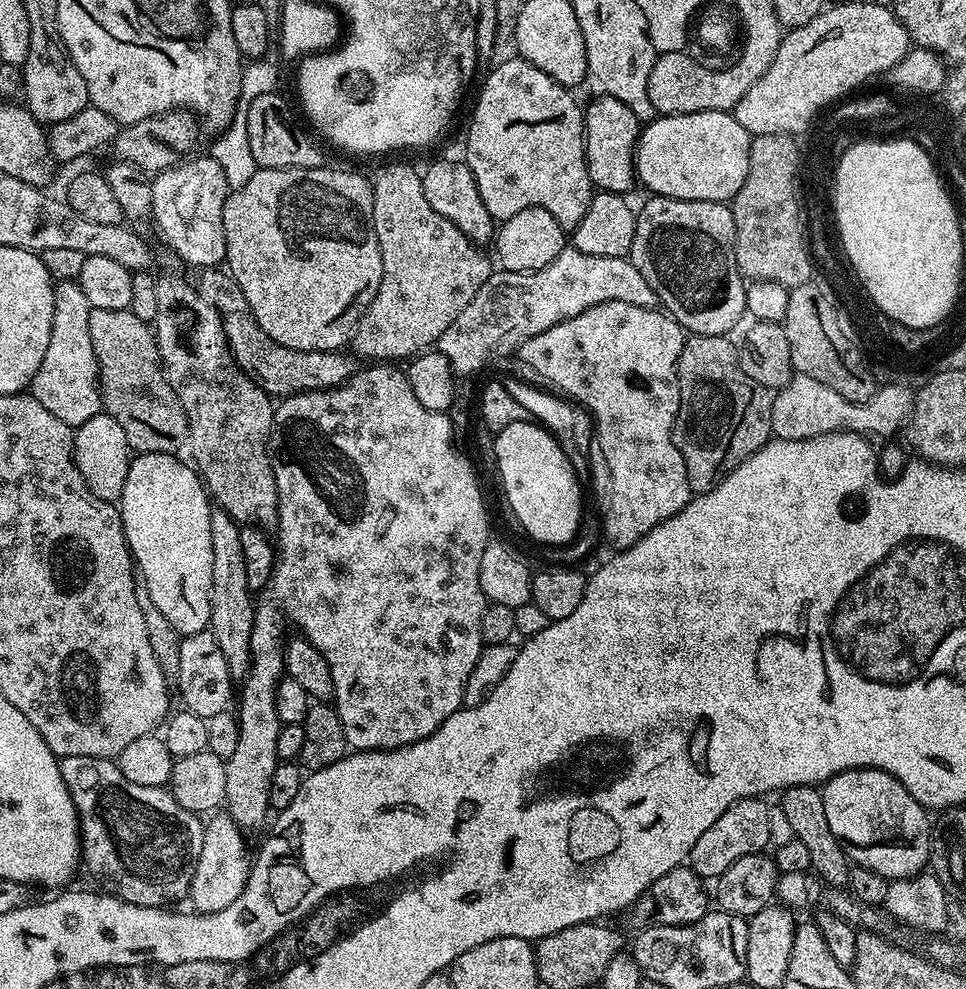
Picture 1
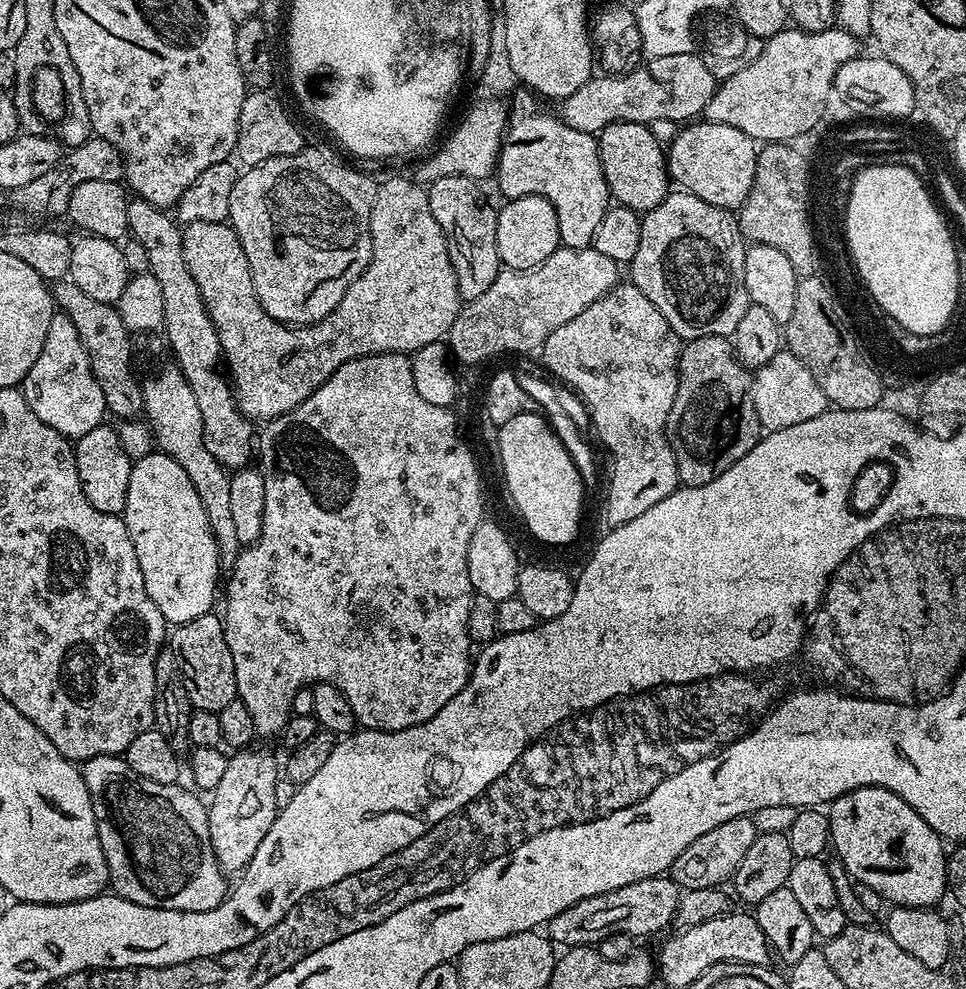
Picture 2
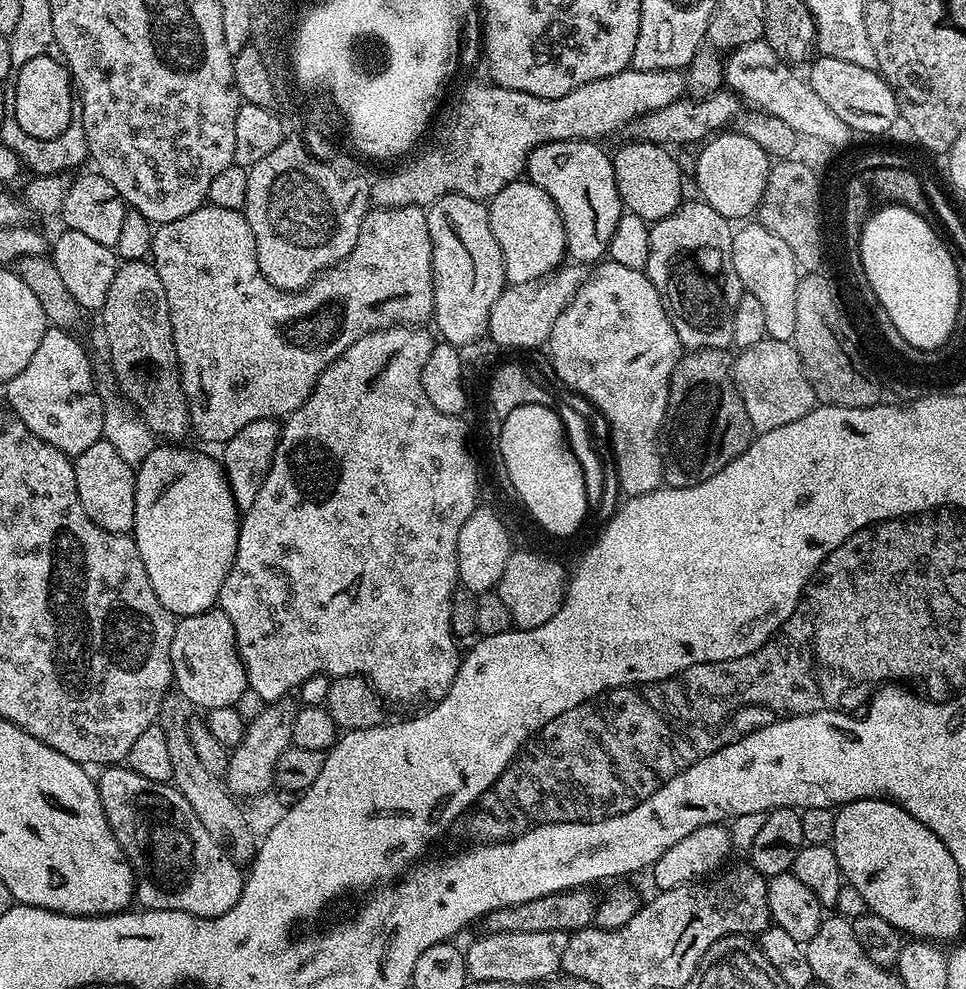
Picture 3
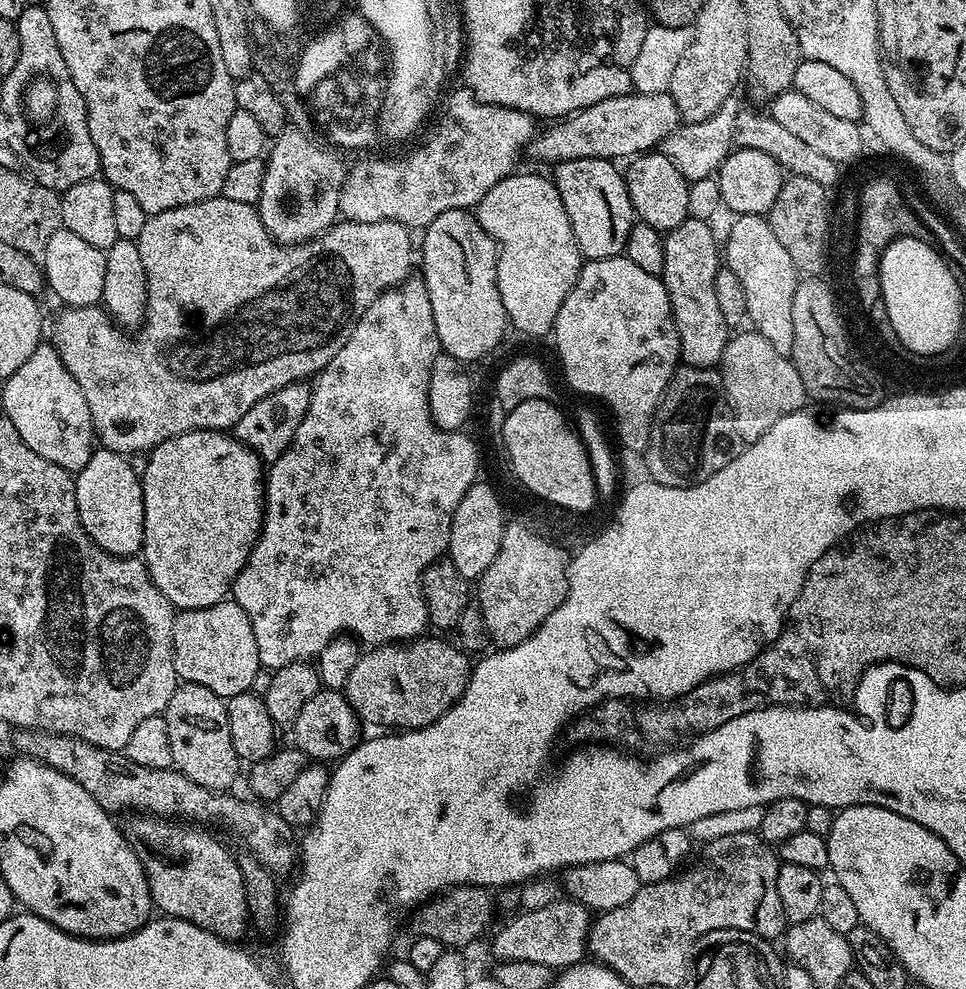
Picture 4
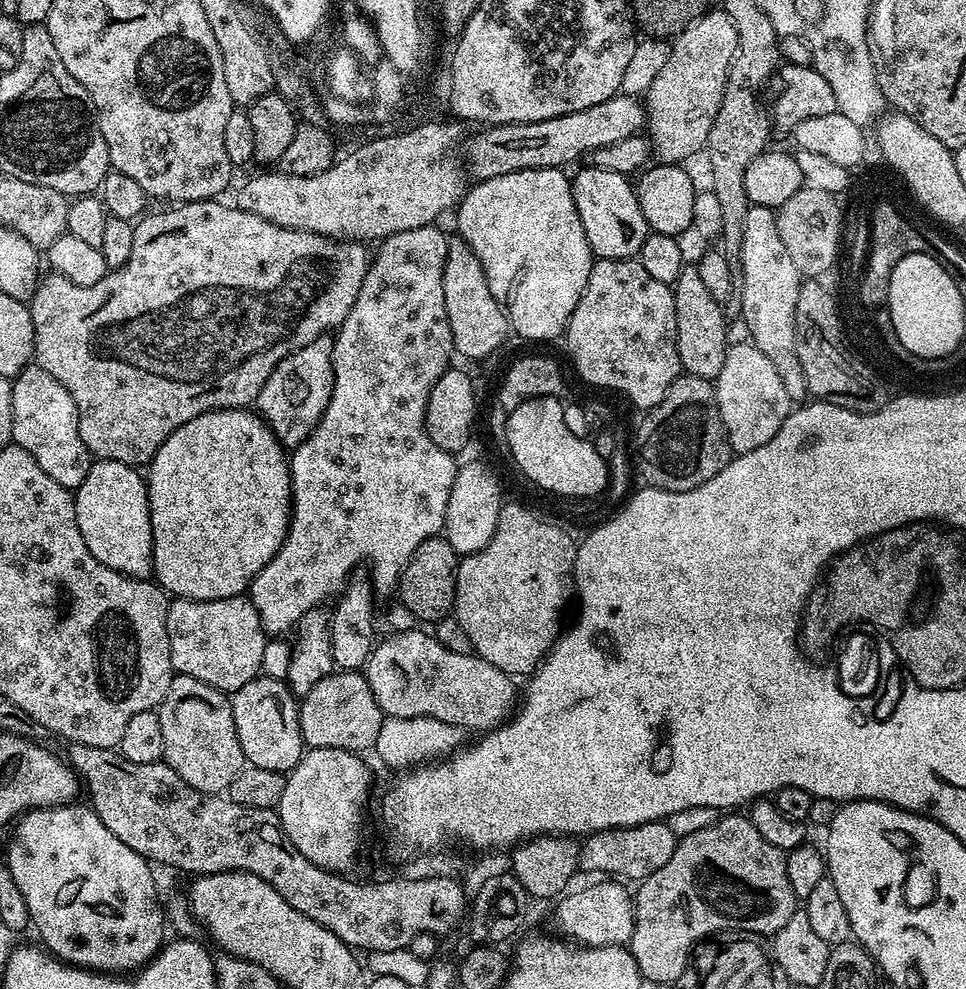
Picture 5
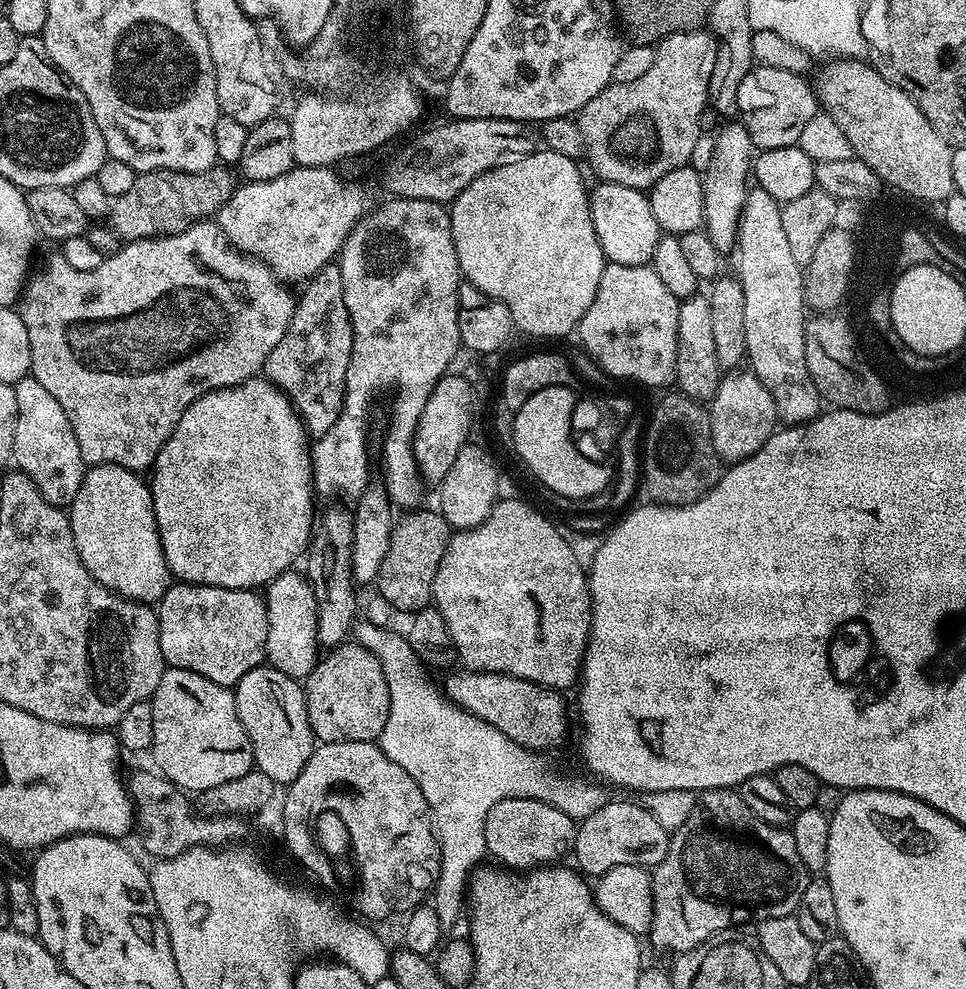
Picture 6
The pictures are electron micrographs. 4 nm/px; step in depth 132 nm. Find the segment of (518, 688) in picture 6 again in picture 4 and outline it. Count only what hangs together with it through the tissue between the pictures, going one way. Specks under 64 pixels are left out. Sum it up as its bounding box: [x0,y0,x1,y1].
[342,634,470,730]

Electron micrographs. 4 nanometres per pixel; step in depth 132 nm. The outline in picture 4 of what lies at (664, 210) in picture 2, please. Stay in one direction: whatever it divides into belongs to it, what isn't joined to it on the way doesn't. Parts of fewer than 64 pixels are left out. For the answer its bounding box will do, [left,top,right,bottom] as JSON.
[662,218,730,368]

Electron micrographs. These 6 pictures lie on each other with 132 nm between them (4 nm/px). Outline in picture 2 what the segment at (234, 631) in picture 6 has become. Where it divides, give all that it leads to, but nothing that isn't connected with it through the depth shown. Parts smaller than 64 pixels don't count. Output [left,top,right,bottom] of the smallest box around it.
[170,611,238,713]

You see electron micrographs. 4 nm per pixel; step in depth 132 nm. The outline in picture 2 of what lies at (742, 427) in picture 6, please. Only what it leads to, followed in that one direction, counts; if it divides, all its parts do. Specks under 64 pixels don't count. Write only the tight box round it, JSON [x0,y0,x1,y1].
[752,350,830,433]

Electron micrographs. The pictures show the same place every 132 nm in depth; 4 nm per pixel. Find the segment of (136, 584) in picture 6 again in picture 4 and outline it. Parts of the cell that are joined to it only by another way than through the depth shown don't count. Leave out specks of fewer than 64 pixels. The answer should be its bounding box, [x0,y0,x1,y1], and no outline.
[75,446,144,556]

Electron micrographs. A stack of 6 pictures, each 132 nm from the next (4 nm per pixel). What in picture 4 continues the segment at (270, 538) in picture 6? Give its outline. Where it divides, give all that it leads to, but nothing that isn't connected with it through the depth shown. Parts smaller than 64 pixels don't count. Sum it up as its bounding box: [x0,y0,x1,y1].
[142,430,266,609]

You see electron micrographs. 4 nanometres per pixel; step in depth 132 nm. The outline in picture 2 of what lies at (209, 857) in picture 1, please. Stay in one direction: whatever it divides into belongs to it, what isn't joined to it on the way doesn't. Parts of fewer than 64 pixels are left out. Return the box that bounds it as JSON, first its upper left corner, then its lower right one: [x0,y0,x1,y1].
[207,746,278,874]

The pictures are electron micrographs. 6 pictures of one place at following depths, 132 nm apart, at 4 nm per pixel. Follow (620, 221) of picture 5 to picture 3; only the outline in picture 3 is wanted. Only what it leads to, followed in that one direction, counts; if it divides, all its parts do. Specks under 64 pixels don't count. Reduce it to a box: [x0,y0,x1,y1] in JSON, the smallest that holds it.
[526,140,622,266]

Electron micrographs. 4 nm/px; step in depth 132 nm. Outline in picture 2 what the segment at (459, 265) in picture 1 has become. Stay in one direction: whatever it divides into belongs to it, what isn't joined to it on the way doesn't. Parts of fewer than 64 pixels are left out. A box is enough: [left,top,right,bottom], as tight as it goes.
[182,174,462,422]

